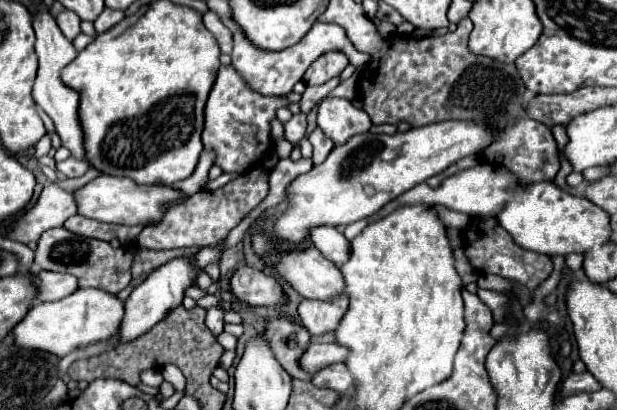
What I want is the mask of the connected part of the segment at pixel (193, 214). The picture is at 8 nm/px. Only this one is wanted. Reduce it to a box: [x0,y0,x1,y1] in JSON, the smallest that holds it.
[136,168,268,250]

